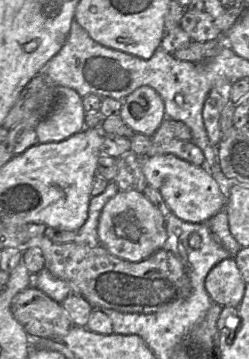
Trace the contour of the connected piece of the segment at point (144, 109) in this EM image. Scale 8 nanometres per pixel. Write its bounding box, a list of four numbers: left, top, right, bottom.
[119,86,166,137]

